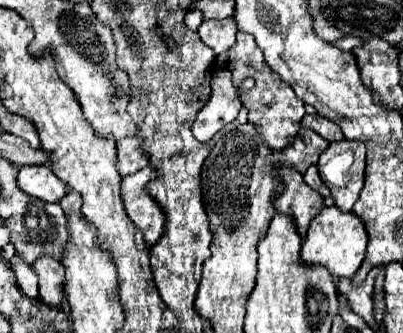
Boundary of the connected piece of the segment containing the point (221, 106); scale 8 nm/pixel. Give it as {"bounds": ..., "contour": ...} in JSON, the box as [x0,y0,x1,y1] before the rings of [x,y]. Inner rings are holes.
{"bounds":[192,68,242,142],"contour":[[[218,68],[212,76],[212,94],[210,100],[206,102],[206,106],[198,112],[194,126],[192,126],[192,134],[194,138],[198,138],[200,142],[208,142],[212,140],[212,136],[226,126],[228,122],[236,120],[242,104],[238,100],[238,94],[230,82],[230,72],[224,68]]]}

